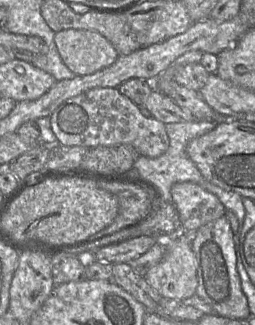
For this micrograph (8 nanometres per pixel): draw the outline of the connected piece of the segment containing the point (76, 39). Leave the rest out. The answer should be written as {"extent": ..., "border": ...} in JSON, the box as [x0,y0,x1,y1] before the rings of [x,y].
{"extent":[54,30,119,76],"border":[[[93,30],[59,31],[55,33],[54,41],[62,61],[77,76],[104,69],[119,57],[114,46]]]}

